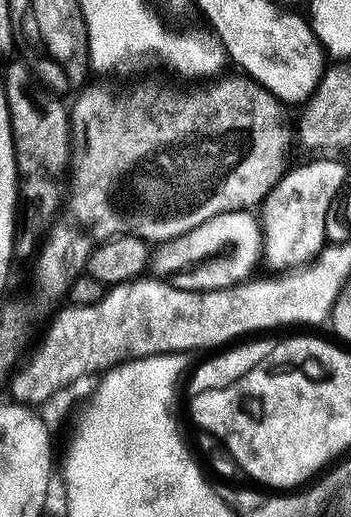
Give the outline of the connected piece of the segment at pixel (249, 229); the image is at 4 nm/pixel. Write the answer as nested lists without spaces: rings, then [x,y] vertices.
[[[252,210],[222,211],[220,215],[211,217],[202,223],[197,223],[195,229],[191,229],[174,239],[169,239],[165,243],[156,244],[152,248],[147,267],[154,276],[169,277],[169,269],[181,267],[183,263],[187,263],[189,259],[197,259],[205,251],[211,251],[211,249],[217,247],[211,253],[211,261],[213,261],[213,259],[227,259],[227,251],[237,249],[239,255],[241,255],[239,257],[239,273],[225,273],[225,287],[234,287],[237,283],[244,283],[250,278],[250,275],[243,269],[258,266],[263,247],[255,247],[255,241],[263,241],[263,236],[258,216]]]

